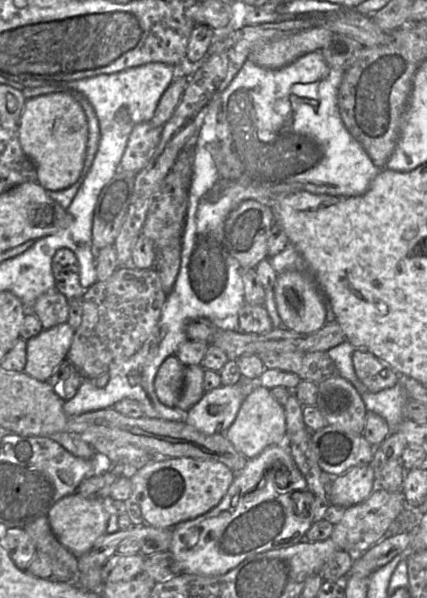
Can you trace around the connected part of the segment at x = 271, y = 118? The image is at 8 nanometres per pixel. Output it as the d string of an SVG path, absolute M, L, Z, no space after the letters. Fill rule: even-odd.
M313 51L307 53L291 64L278 69L271 70L261 67L250 60L246 60L228 86L207 104L203 115L201 117L201 125L196 135L196 145L194 148L194 160L193 160L193 174L191 178L189 188L189 206L187 210L187 216L185 221L185 228L181 240L181 263L179 272L173 287L173 290L167 295L164 303L161 316L154 327L153 331L143 343L141 348L130 358L113 366L107 373L109 374L109 381L103 388L96 387L92 381L83 380L80 384L75 396L63 403L63 410L69 416L77 416L83 413L97 411L101 409L112 408L117 402L122 399L136 400L143 410L144 416L148 418L162 419L167 421L186 421L187 412L176 407L167 407L163 405L154 389L154 380L157 371L163 361L169 356L174 355L178 346L187 341L187 335L185 331L185 325L188 321L196 318L206 318L213 323L230 323L233 321L239 310L244 305L244 287L241 277L241 267L239 262L230 254L224 233L224 225L228 215L233 211L240 203L254 199L268 206L273 206L274 202L290 194L307 191L313 194L327 194L333 196L359 196L364 194L369 188L371 182L382 170L374 165L363 146L359 141L347 130L345 127L338 108L338 90L342 82L342 78L345 70L331 68L325 61L320 51Z

